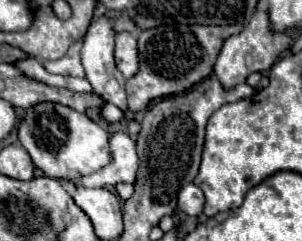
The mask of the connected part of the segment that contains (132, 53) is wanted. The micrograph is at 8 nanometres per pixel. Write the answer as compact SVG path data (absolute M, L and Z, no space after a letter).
M119 32L115 36L115 62L125 78L131 78L139 70L137 62L137 38L129 32Z

